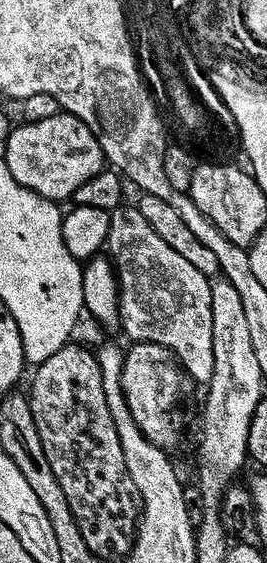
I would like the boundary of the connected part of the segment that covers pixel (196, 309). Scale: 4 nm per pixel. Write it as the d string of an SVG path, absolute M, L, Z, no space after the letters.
M121 205L110 213L106 255L107 258L112 260L112 266L116 268L116 285L120 288L119 330L124 330L129 335L129 340L162 345L173 355L175 362L179 364L187 378L189 375L194 382L207 385L211 379L211 373L214 372L213 314L211 313L211 282L209 276L198 273L198 269L194 269L194 265L190 265L190 261L186 261L186 257L182 257L174 248L166 245L166 241L162 241L162 237L158 237L158 233L154 233L154 229L150 229L150 221L146 221L146 217L142 217L142 213L134 205Z

